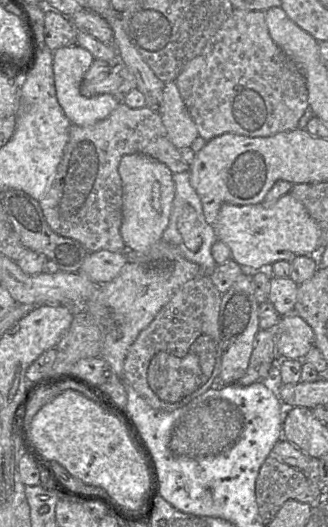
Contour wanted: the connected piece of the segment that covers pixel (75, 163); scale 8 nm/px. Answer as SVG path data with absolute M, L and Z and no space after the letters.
M123 103L103 120L91 126L71 124L69 139L63 156L50 182L45 196L39 201L44 218L53 232L80 242L89 253L101 250L125 252L125 244L120 235L122 223L122 184L118 165L124 155L142 154L165 164L172 173L189 170L179 150L170 142L158 112L148 107L131 109Z

